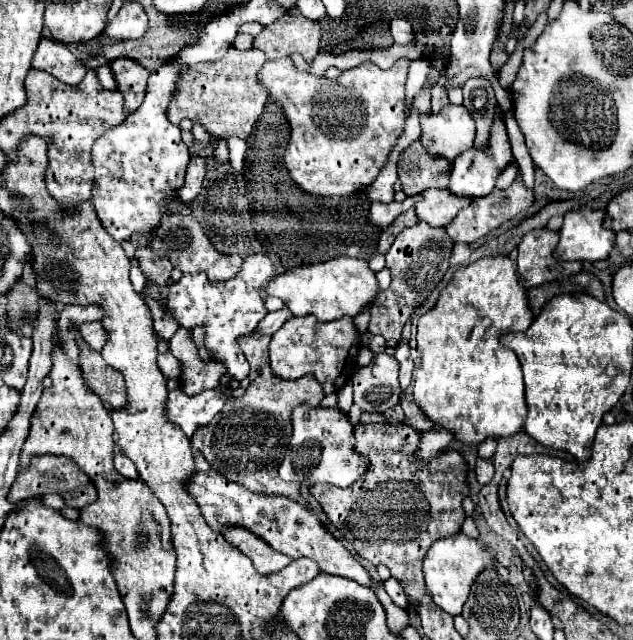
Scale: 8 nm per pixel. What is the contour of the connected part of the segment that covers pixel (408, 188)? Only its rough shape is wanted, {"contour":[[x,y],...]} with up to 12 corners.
{"contour":[[419,140],[399,158],[405,196],[447,188],[449,162]]}

